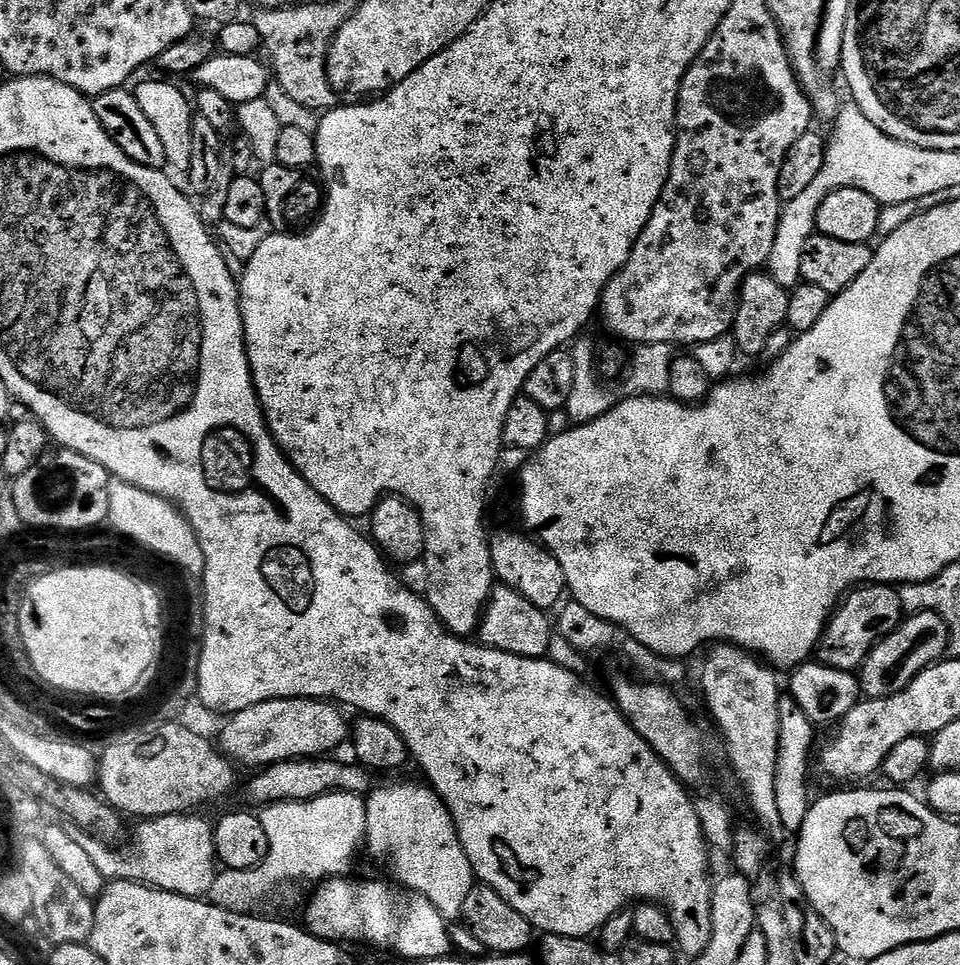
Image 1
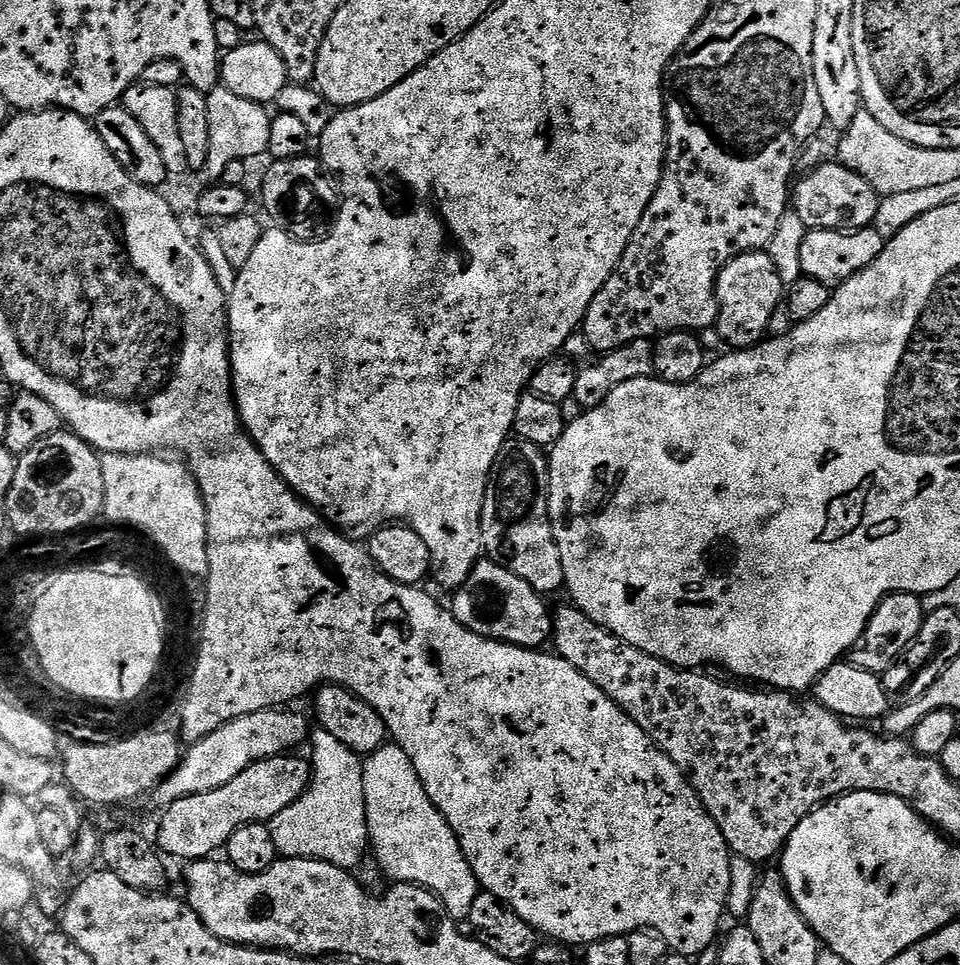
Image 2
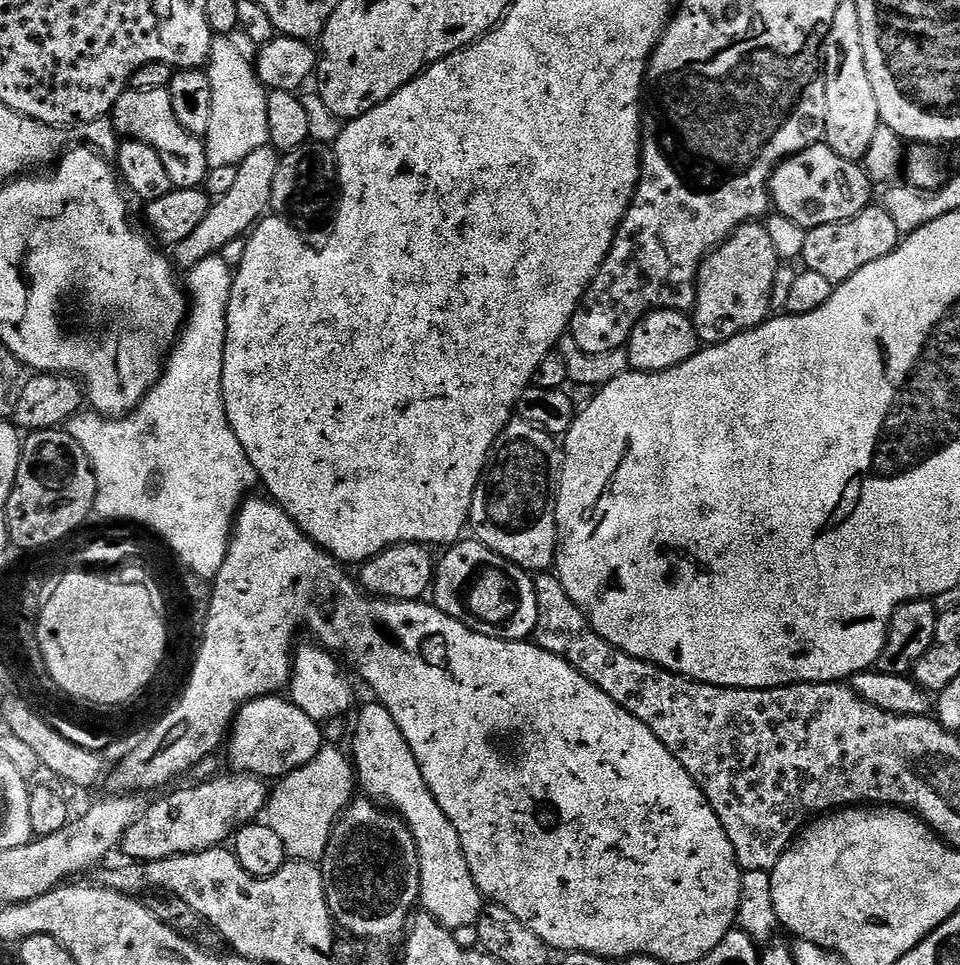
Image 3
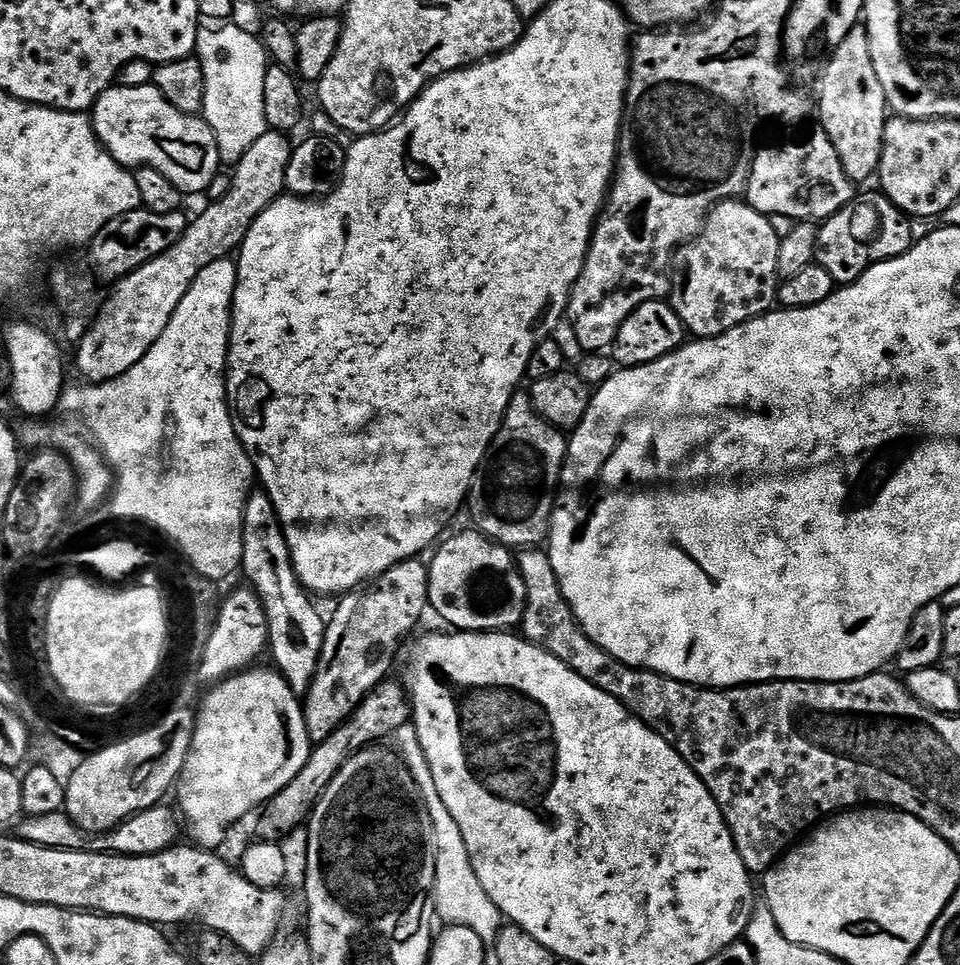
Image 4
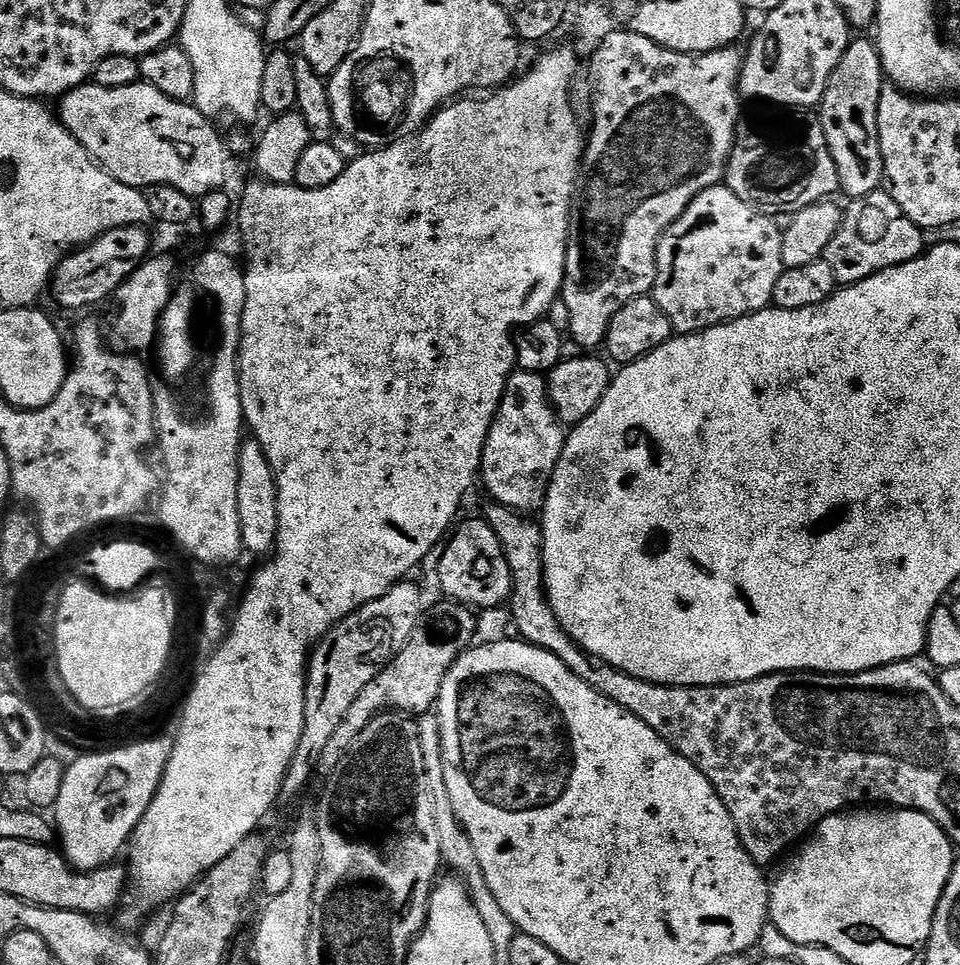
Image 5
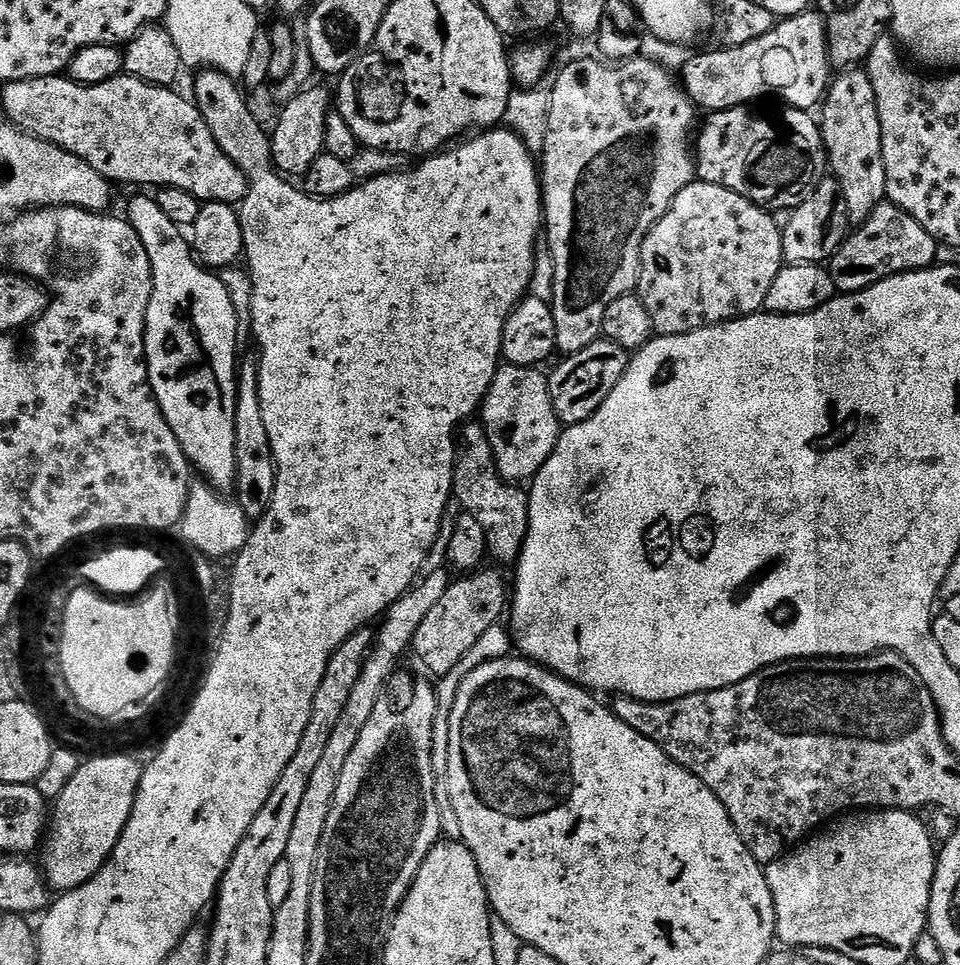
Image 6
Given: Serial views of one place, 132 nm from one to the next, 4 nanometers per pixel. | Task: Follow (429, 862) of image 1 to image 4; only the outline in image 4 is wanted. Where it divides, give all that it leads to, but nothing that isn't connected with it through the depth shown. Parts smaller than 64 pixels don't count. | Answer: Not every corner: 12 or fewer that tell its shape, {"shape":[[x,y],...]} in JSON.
{"shape":[[411,722],[394,748],[434,830],[432,898],[445,925],[495,945],[500,911],[482,890]]}

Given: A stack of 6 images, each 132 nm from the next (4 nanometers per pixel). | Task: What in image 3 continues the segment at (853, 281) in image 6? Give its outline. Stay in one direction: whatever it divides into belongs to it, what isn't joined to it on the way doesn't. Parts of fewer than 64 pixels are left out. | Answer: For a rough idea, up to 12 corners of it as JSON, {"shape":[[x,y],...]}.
{"shape":[[884,207],[807,229],[803,267],[835,286],[900,245]]}

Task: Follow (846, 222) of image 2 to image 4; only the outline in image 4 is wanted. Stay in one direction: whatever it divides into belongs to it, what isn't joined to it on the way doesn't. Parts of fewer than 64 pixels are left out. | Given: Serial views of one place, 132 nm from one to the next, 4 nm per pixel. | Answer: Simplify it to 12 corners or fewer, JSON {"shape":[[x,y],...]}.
{"shape":[[813,126],[752,157],[746,202],[823,222],[854,181]]}

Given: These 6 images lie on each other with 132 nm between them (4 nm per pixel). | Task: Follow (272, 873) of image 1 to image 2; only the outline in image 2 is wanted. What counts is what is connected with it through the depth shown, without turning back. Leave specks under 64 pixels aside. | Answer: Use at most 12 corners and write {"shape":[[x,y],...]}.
{"shape":[[317,727],[312,781],[270,821],[281,857],[356,870],[364,765]]}

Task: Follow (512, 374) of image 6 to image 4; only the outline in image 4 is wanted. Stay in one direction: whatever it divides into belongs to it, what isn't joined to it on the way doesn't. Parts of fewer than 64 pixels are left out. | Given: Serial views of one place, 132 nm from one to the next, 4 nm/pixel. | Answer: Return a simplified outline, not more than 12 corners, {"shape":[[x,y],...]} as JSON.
{"shape":[[517,391],[466,508],[509,550],[543,545],[565,433]]}

